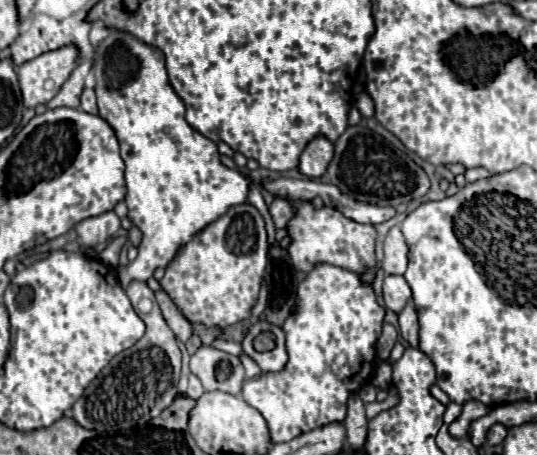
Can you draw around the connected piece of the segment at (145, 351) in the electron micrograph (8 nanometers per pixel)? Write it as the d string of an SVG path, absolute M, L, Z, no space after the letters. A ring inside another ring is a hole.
M134 280L126 286L126 294L138 316L144 320L146 334L132 348L114 356L110 364L86 386L84 394L74 402L72 418L86 430L122 432L148 424L152 414L166 410L178 394L176 382L181 374L182 353L174 332L170 332L170 326L166 320L162 320L162 310L154 300L154 292L146 282Z

